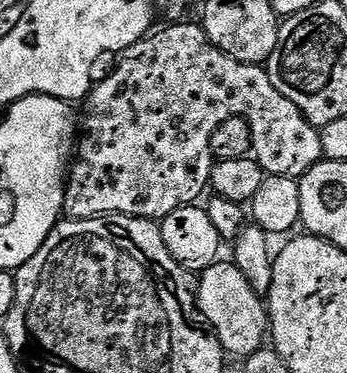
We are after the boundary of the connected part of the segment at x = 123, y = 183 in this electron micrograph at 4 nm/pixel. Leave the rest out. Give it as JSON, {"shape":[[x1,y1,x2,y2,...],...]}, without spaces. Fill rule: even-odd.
{"shape":[[180,22,177,26,168,26,165,30,157,29,149,33,148,37,143,38,138,44,134,44,129,50,125,50,120,62,116,66,116,71,109,78,104,78,93,85,92,91,88,94,83,103,82,110,82,129,78,134,78,145,74,150,74,161,71,163,66,185,64,187,64,214,69,219,77,218,103,218,105,214,129,214,131,218,151,218,153,220,163,220,170,212,174,212,183,206,190,206,201,201,200,193,210,186,210,167,214,159,210,152,210,136,214,136,214,128,222,124,222,120,243,117,250,124,252,129,252,154,257,162,260,163,265,175,286,176,299,180,314,164,318,164,324,158,322,152,322,140,320,131,317,127,309,124,306,116,298,108,298,104,293,104,291,100,286,100,278,88,270,80,267,69,263,65,255,66,234,60,226,52,222,52,204,33,203,25,192,22]]}

